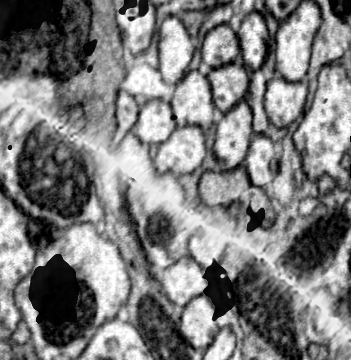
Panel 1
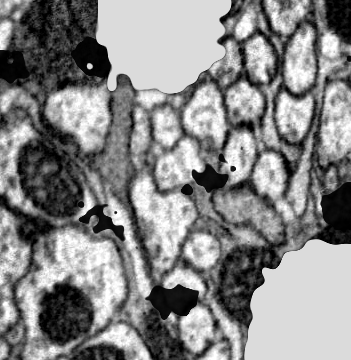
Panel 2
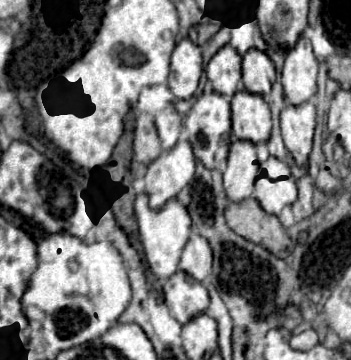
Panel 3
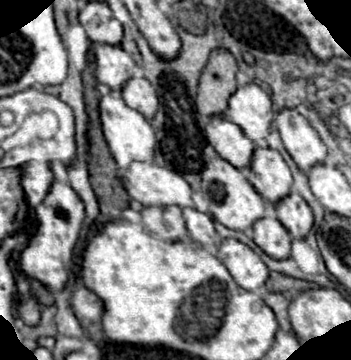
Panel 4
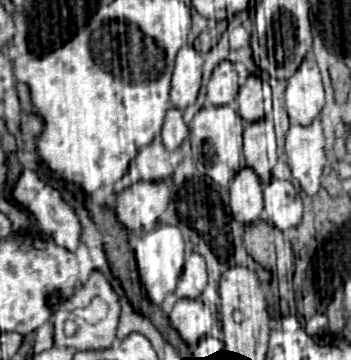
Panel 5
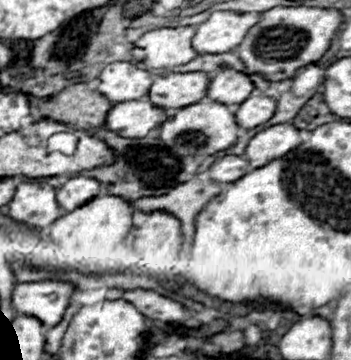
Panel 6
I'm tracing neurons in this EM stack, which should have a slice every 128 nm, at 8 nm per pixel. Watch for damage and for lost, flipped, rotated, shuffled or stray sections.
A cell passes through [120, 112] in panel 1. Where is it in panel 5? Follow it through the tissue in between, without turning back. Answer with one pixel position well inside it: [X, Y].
[152, 163]

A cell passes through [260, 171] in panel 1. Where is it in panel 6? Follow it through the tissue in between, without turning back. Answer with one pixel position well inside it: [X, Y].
[121, 81]

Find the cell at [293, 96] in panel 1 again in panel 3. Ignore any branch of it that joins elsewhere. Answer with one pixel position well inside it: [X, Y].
[298, 122]

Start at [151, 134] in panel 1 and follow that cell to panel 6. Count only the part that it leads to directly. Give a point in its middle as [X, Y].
[227, 168]

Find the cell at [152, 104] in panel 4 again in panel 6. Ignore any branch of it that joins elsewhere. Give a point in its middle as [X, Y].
[75, 190]

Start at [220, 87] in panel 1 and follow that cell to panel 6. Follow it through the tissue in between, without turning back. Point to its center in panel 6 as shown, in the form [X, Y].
[178, 90]

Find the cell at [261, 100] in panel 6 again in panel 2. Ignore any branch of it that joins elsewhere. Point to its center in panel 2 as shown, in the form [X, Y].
[225, 64]

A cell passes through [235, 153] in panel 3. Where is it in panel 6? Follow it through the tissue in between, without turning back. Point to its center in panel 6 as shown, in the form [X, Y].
[133, 119]

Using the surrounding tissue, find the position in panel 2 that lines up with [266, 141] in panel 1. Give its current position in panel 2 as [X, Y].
[272, 146]

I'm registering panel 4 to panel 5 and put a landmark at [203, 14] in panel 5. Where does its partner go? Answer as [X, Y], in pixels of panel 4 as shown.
[290, 302]

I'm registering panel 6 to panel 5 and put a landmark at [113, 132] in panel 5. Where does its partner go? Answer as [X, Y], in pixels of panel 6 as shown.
[245, 228]

